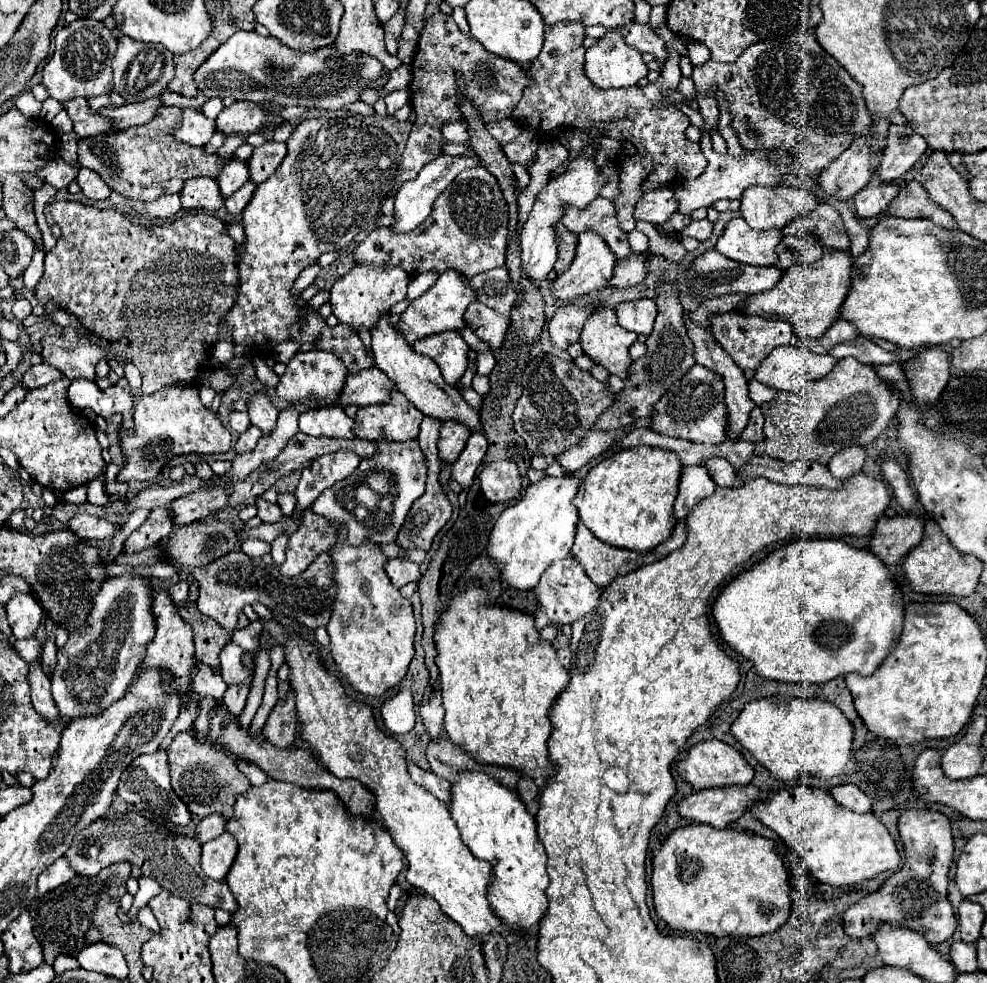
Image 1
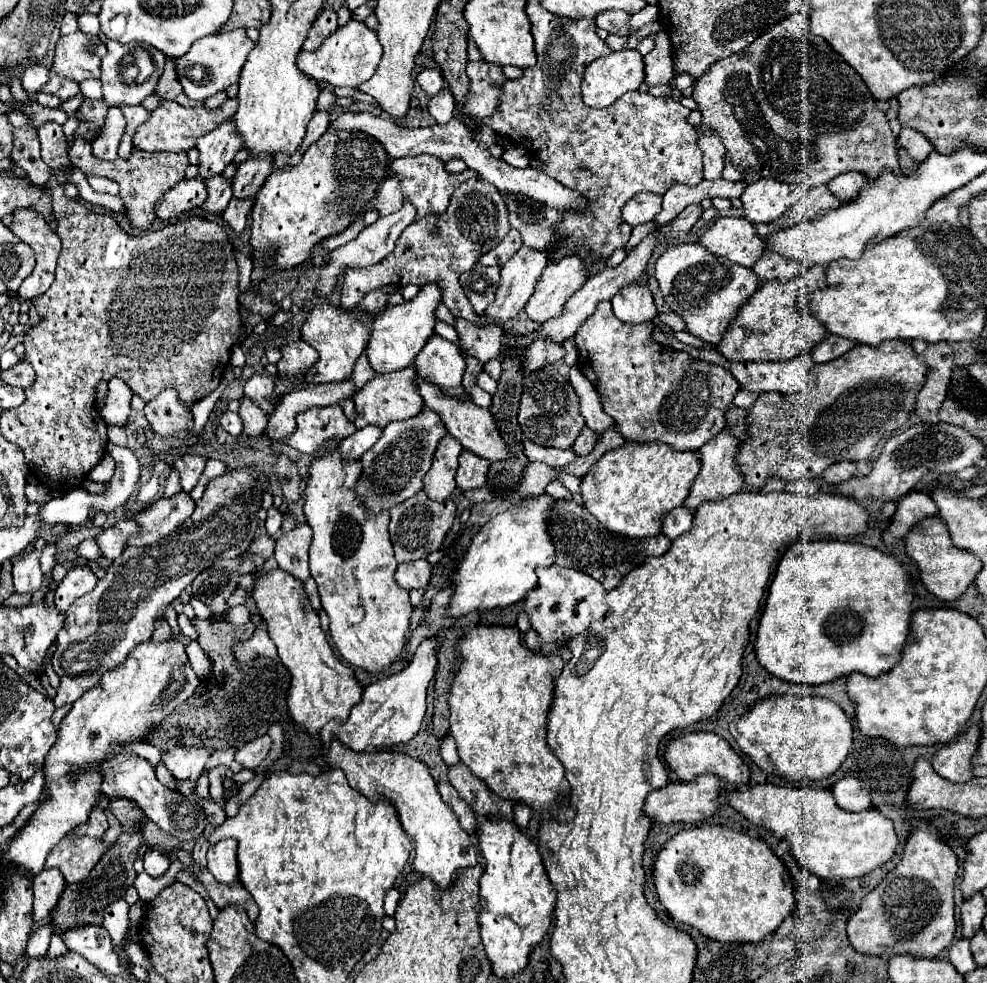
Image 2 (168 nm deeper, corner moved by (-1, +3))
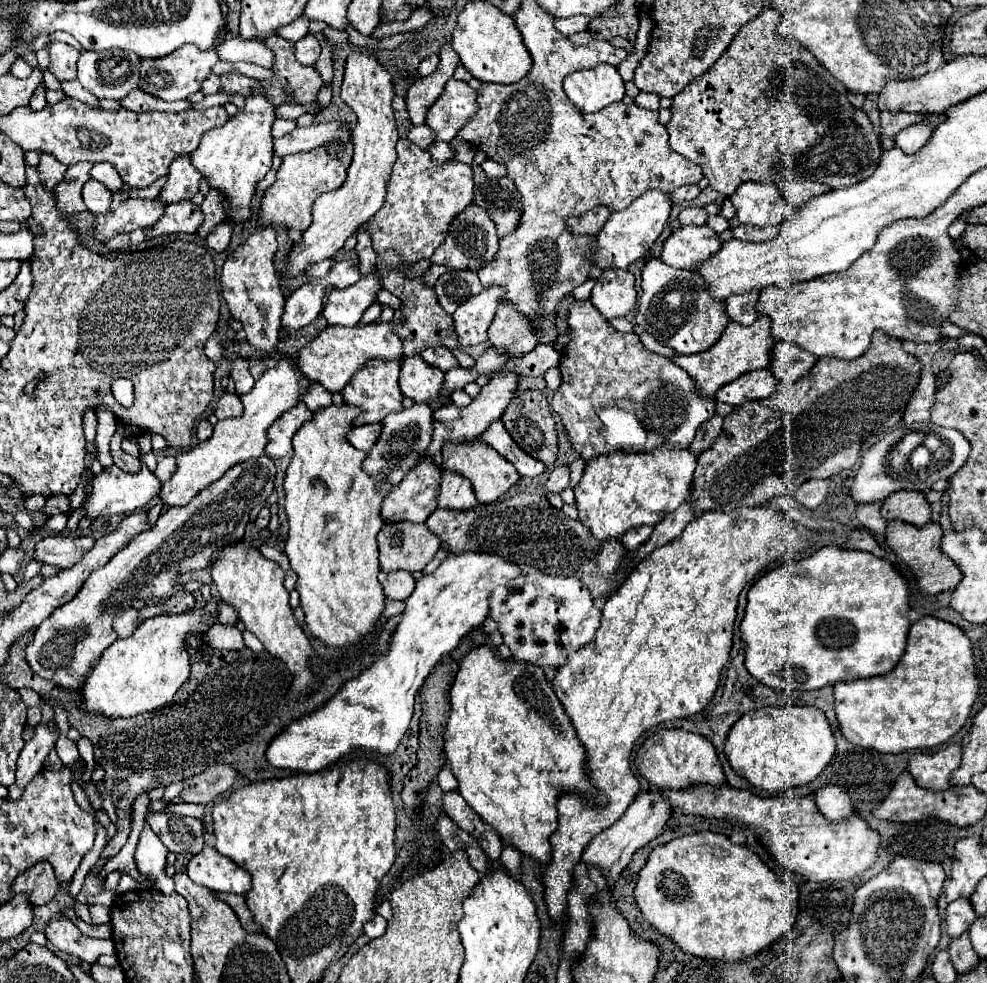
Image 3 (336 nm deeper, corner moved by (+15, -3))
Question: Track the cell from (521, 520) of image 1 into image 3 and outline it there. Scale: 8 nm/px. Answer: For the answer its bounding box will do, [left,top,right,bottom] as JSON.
[266,550,522,772]

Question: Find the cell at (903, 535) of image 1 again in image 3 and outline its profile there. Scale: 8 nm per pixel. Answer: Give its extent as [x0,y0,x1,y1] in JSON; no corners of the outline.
[882,490,930,526]

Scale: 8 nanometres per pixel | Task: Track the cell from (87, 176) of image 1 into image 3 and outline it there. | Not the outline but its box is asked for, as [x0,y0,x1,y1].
[82,180,112,214]

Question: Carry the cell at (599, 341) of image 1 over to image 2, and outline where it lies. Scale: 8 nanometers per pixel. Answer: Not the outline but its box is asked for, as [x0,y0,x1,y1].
[574,302,740,450]

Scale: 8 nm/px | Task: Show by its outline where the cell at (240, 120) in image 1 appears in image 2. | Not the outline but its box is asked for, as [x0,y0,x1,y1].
[196,122,240,180]

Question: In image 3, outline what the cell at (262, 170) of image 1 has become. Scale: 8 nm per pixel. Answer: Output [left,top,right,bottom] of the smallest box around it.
[198,192,224,238]

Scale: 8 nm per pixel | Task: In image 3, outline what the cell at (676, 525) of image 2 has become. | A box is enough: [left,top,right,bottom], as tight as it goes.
[620,526,654,550]

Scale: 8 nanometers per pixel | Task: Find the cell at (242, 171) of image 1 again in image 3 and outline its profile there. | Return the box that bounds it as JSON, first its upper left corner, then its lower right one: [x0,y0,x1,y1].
[148,200,204,236]

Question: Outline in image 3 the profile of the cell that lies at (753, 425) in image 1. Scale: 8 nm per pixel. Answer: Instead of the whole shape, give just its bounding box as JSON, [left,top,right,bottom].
[692,414,722,452]

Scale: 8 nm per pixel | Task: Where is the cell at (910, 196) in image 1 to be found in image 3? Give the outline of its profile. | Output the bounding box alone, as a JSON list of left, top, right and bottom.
[668,8,882,194]

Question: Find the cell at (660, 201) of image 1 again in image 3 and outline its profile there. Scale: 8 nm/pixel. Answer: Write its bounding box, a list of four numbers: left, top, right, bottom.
[568,206,612,234]

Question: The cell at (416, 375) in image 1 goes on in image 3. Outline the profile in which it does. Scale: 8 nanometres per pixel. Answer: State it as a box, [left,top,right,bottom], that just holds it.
[442,438,520,504]

